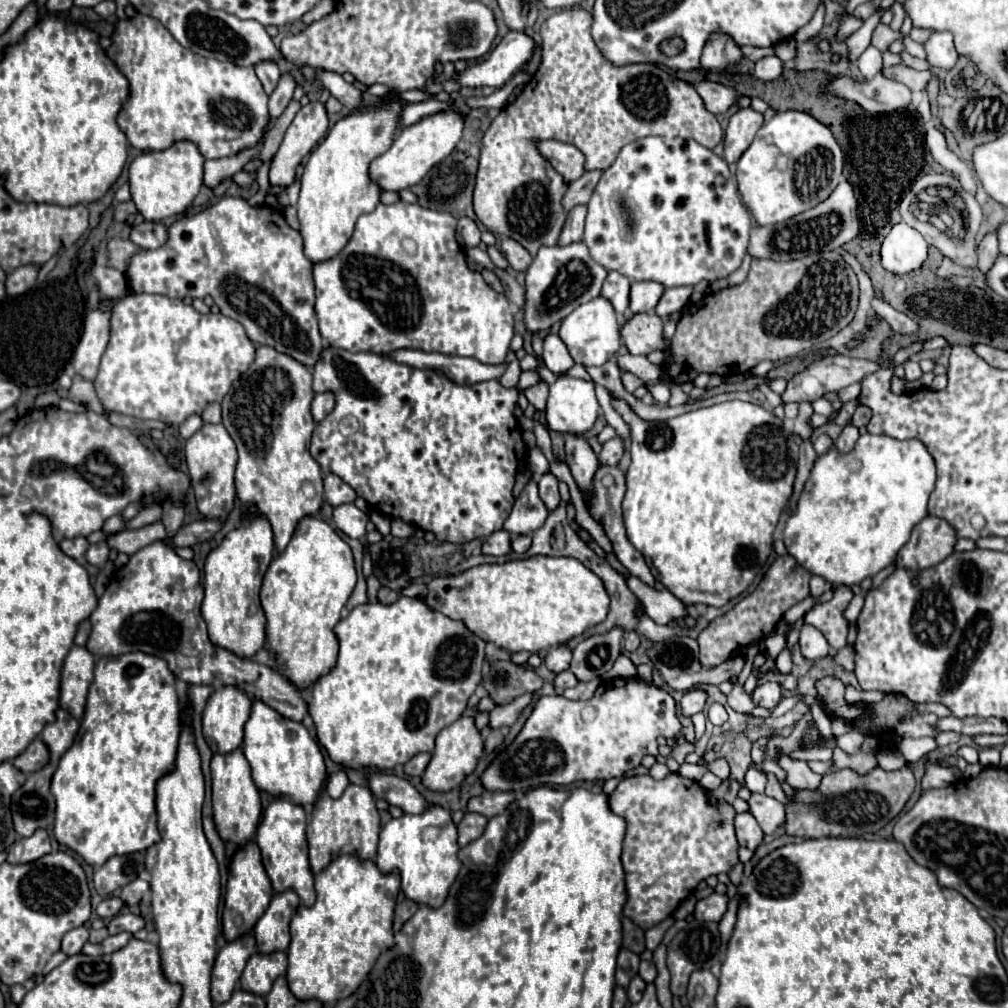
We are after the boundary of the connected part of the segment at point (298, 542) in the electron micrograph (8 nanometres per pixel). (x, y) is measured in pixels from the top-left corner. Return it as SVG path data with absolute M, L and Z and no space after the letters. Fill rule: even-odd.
M316 515L302 517L286 549L272 559L260 591L276 669L288 675L300 689L310 687L334 667L338 643L332 627L340 621L342 607L354 585L356 569L348 543L326 519Z

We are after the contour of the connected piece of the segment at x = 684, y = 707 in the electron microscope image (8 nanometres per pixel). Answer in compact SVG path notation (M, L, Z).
M694 689L694 691L684 693L684 697L680 701L682 715L684 717L692 717L694 713L700 713L702 707L704 707L704 701L706 701L706 693L700 691L700 689Z

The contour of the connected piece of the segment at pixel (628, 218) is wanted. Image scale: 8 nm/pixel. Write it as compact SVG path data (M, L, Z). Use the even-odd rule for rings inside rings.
M644 137L634 143L628 143L620 149L616 161L602 173L590 201L588 201L588 215L586 215L586 227L582 241L588 247L592 259L600 263L606 271L618 271L620 275L628 277L630 281L656 281L664 287L682 287L682 285L696 285L700 281L714 283L718 279L726 279L730 273L734 273L748 249L750 239L750 213L742 205L738 197L738 187L732 179L732 173L728 169L728 163L716 155L712 149L702 147L694 139L680 139L680 137Z

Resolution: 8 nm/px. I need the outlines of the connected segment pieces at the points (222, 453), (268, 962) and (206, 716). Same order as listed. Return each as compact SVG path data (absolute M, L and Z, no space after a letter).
M204 423L190 439L186 439L186 465L188 475L192 481L194 497L198 503L198 509L204 517L212 519L218 517L226 521L228 513L234 509L236 489L234 489L234 467L236 467L236 445L232 437L228 435L226 427L222 423Z
M276 951L268 955L256 953L246 963L246 969L240 977L240 987L256 995L266 995L272 989L276 977L286 973L286 967L288 967L288 959L284 951Z
M236 685L216 687L202 713L202 735L214 753L230 753L242 745L244 723L252 701Z

